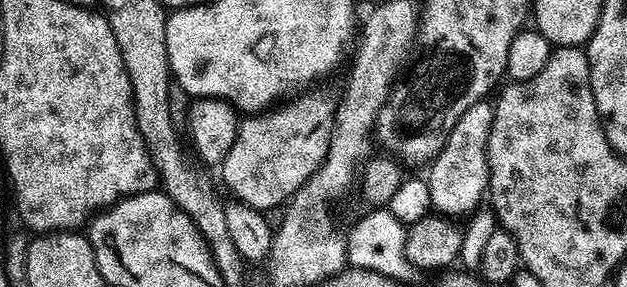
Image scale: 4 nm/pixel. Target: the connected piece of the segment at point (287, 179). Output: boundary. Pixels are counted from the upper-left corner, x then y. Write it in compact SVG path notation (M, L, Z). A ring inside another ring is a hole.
M306 91L299 93L304 93L304 95L296 94L291 97L296 97L296 99L288 98L283 101L288 101L288 103L280 102L270 109L248 114L240 122L239 132L233 141L233 149L229 149L225 161L221 164L223 179L227 182L228 189L235 194L232 196L238 202L247 203L250 207L257 207L264 213L270 212L270 207L280 206L279 208L282 208L292 195L303 188L309 176L325 161L331 134L335 128L337 103L334 98L331 100L329 96L322 95L319 91Z

